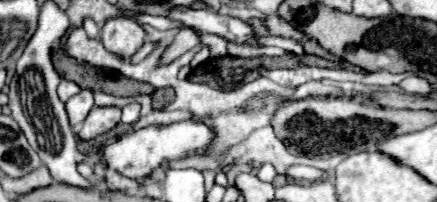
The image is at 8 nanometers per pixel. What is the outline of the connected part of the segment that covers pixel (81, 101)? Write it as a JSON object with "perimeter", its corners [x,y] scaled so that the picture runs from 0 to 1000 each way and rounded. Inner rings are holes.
{"perimeter":[[[188,441],[178,470],[160,480],[151,500],[151,550],[156,550],[156,579],[160,579],[160,619],[188,609],[201,579],[211,530],[215,530],[215,460],[206,441]]]}

